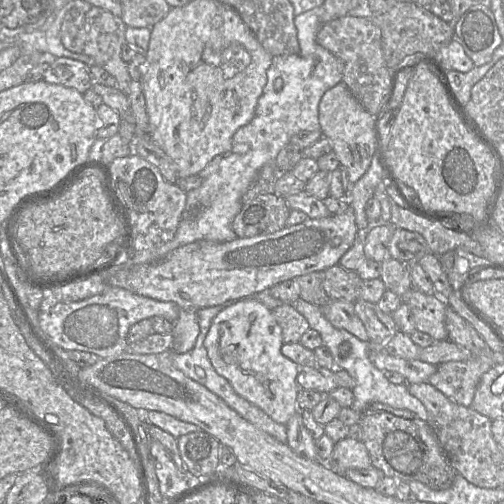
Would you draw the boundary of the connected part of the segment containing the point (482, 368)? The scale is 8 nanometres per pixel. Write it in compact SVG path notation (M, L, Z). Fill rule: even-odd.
M486 356L442 363L437 365L428 383L456 403L471 407L481 377L493 366Z

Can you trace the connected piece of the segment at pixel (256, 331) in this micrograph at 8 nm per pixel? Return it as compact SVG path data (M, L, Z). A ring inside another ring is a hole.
M254 298L234 301L219 312L214 317L204 340L204 346L214 369L229 381L236 393L259 407L275 422L286 425L294 414L301 412L297 402L300 390L297 376L301 368L281 353L282 345L282 329L272 310Z

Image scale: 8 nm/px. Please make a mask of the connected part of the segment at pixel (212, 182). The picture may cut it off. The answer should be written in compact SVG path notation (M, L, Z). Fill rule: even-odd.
M322 7L295 15L299 53L272 57L267 83L257 102L254 117L235 132L231 150L214 157L199 173L202 184L187 192L186 205L174 237L157 247L133 251L128 265L156 263L175 249L196 241L227 242L237 238L232 223L243 206L243 195L257 182L261 168L274 162L295 134L321 130L320 101L327 90L342 81L344 74L344 63L316 41L322 25L321 15ZM277 78L283 80L280 91L274 87Z

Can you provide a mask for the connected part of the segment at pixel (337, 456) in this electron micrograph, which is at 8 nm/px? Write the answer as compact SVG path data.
M350 437L336 442L331 457L325 463L340 475L344 475L350 469L372 467L371 458L364 443Z

